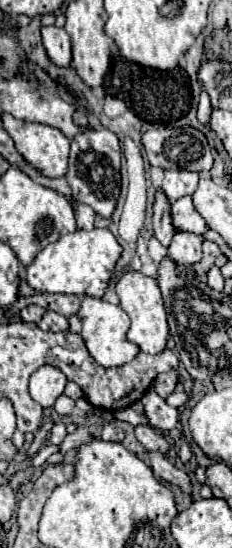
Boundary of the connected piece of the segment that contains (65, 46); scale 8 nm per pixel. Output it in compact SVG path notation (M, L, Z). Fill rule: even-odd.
M42 27L42 41L46 47L46 53L50 61L58 67L68 67L72 61L72 51L70 51L70 37L64 29L60 27Z

